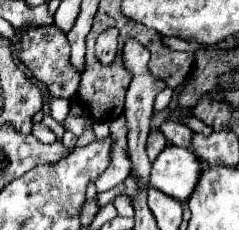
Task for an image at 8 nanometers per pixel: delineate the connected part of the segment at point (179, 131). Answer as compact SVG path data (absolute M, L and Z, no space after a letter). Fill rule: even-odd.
M165 121L159 131L165 135L165 139L173 145L179 145L179 147L187 147L189 149L189 137L191 137L191 129L183 123L177 123L177 121Z

